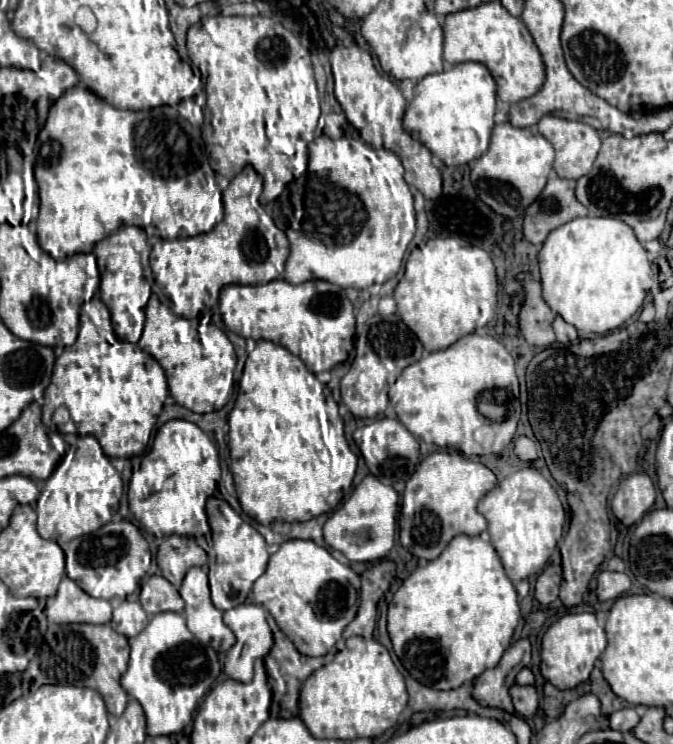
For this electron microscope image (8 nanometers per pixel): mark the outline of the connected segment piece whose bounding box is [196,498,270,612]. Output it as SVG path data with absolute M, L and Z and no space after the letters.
M210 498L206 502L206 514L210 531L196 541L208 555L211 600L218 610L224 612L246 600L248 592L252 590L252 584L264 574L270 554L262 534L248 522L244 522L226 500Z

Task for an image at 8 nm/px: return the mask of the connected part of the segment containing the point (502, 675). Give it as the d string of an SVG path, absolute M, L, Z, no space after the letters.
M516 640L500 658L500 662L478 676L474 686L474 698L486 706L496 706L506 712L514 712L510 700L510 684L514 684L516 674L530 664L530 640Z

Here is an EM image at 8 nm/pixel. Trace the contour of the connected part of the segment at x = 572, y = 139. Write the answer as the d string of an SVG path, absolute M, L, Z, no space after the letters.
M544 116L538 132L550 140L556 150L554 170L560 178L578 180L590 172L600 150L600 136L588 124L556 116Z

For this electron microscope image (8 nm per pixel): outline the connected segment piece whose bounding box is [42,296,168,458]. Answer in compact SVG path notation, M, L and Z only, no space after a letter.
M94 296L90 302L82 306L78 340L70 348L64 348L62 356L58 356L54 362L51 382L44 394L42 422L48 428L53 427L51 419L54 413L53 420L60 433L90 434L100 442L108 458L132 458L144 454L152 428L166 398L168 384L162 366L150 354L140 350L136 344L118 340L118 336L114 336L110 312L102 304L102 300Z

